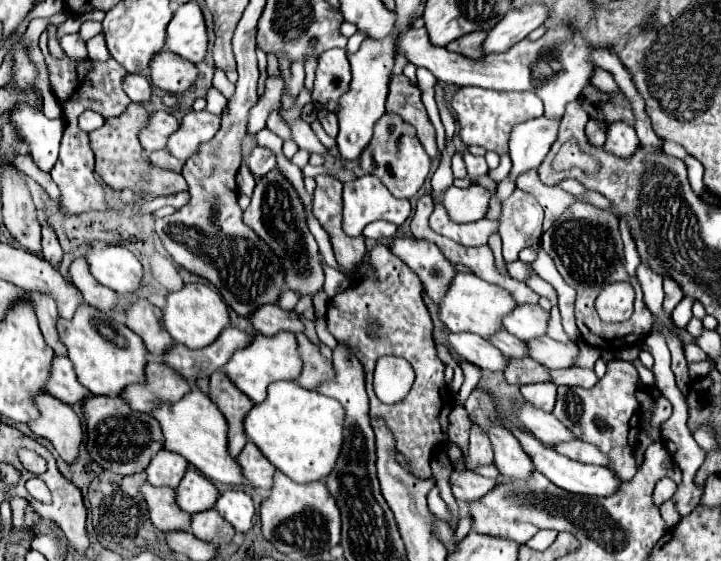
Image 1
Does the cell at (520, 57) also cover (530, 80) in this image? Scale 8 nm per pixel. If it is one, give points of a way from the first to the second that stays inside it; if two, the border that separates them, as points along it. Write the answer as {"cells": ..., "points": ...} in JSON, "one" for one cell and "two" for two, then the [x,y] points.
{"cells":"one","points":[[529,80]]}

